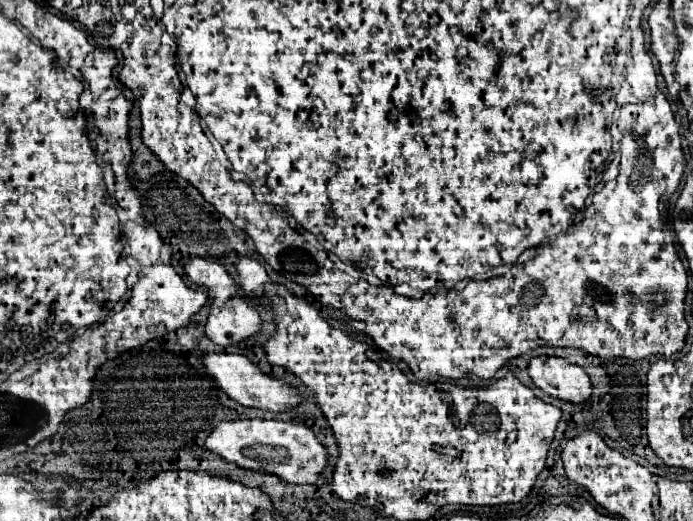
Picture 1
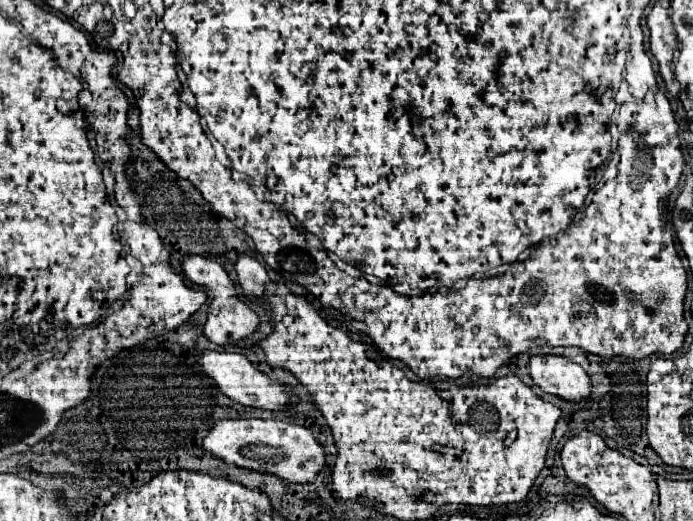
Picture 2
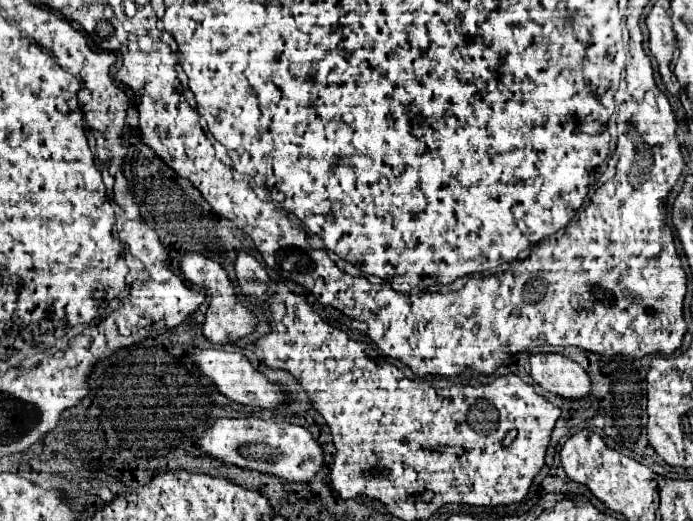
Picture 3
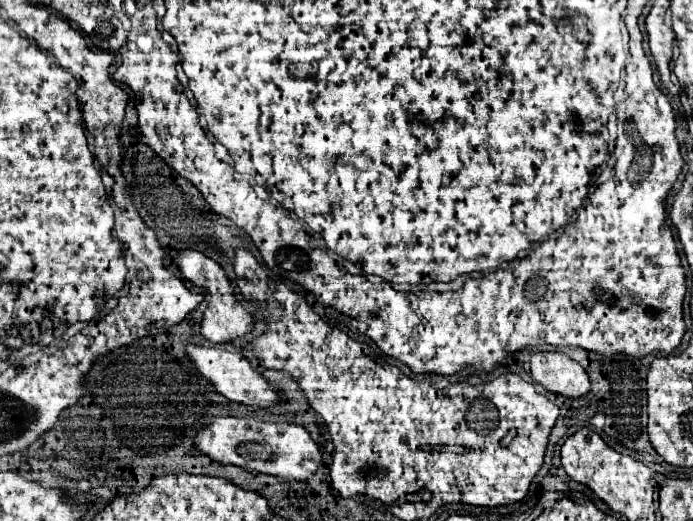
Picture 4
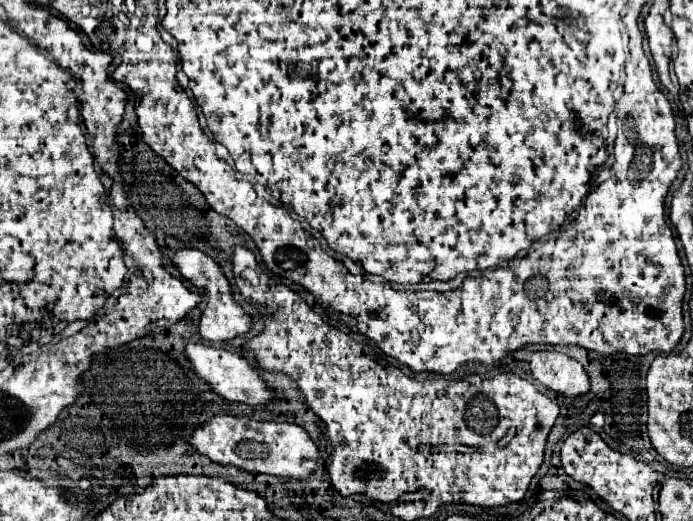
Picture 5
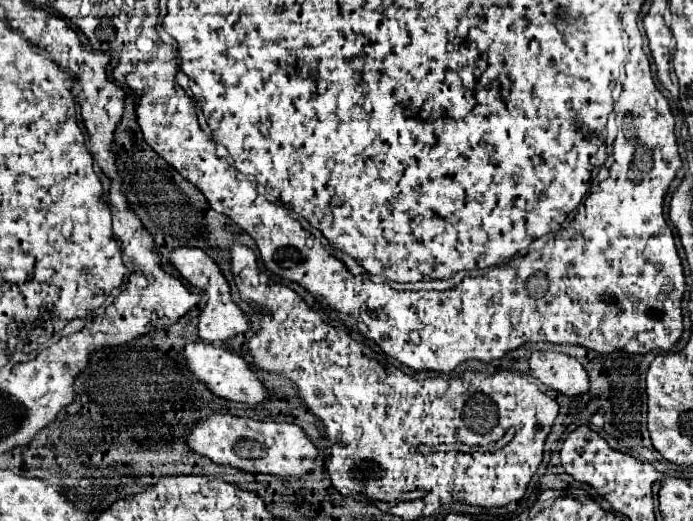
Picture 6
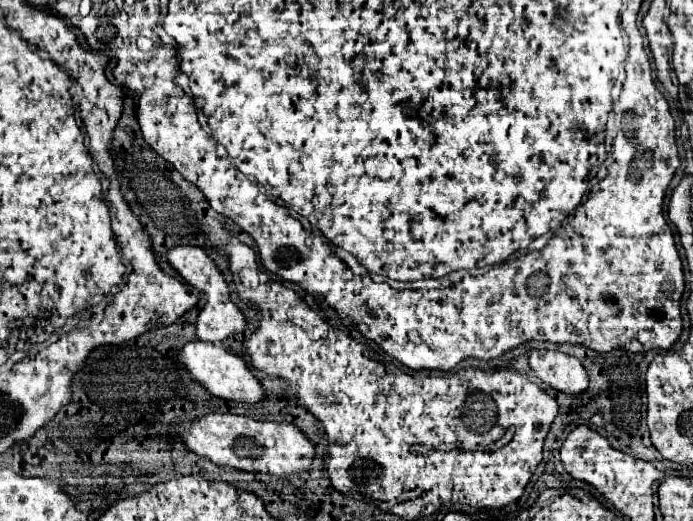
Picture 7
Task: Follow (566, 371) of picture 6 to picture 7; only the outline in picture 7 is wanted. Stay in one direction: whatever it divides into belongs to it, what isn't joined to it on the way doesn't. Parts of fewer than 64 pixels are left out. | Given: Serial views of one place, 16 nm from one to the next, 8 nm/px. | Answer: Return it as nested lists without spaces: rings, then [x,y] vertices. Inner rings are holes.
[[[534,350],[530,354],[530,368],[544,384],[558,392],[574,396],[588,390],[588,374],[574,356],[552,350]]]

